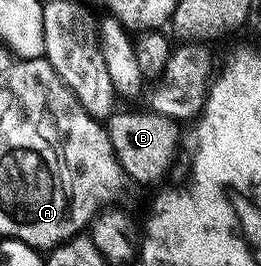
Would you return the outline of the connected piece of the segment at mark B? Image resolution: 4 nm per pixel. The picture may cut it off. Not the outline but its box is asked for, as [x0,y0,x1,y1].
[105,110,180,184]

